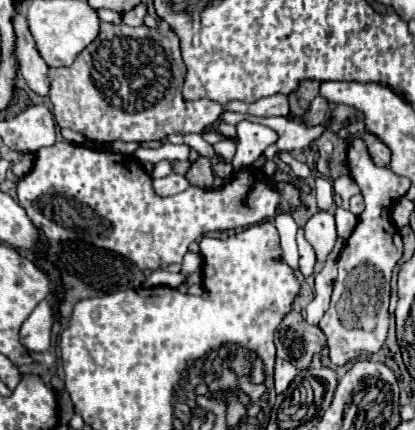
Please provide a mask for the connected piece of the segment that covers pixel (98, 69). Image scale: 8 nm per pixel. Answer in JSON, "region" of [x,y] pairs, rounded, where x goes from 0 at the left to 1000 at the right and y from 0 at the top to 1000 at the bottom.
{"region":[[[241,53],[236,86],[178,137],[169,156],[140,156],[116,165],[120,188],[120,235],[130,244],[125,263],[135,272],[140,295],[164,295],[222,333],[265,337],[275,328],[395,328],[405,314],[419,309],[487,309],[492,295],[516,291],[520,277],[540,258],[569,258],[569,263],[602,263],[602,267],[694,267],[694,230],[689,221],[655,221],[641,230],[627,230],[617,240],[520,240],[506,230],[477,230],[477,235],[448,235],[439,226],[439,198],[443,198],[448,156],[434,128],[429,86],[410,63],[376,63],[361,67],[357,58],[313,63],[304,53],[275,58],[275,53]]]}

